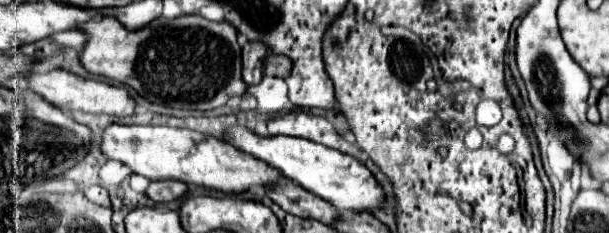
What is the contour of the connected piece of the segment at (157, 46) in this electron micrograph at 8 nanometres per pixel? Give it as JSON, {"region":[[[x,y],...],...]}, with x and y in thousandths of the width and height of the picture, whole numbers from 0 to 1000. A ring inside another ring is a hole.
{"region":[[[163,69],[126,112],[143,146],[140,197],[130,215],[130,266],[146,318],[169,326],[189,361],[218,378],[228,412],[251,446],[268,446],[281,464],[304,472],[350,472],[369,455],[383,412],[402,395],[402,352],[396,335],[396,206],[389,189],[389,129],[373,94],[346,94],[330,69],[291,69],[291,77],[258,77],[238,120],[209,129],[186,69]]]}

